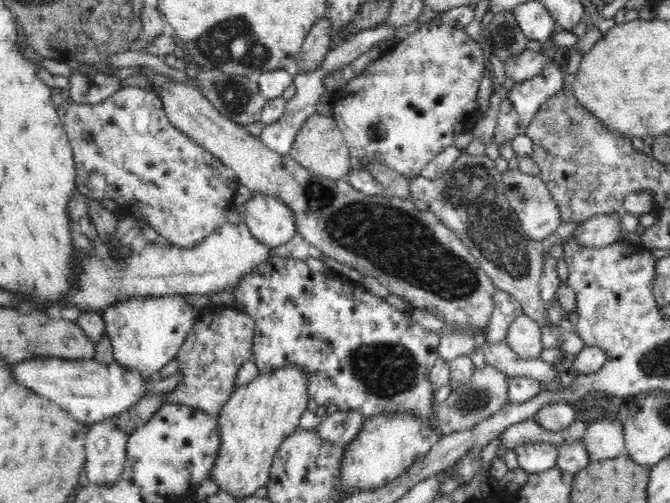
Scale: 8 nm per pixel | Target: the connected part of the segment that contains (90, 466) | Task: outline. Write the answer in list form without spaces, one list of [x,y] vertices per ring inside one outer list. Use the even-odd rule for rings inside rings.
[[[111,417],[90,425],[85,438],[85,465],[83,482],[89,484],[114,484],[124,472],[127,457],[128,434]]]

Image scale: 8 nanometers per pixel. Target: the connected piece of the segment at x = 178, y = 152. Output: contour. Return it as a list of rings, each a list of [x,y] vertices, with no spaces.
[[[157,85],[144,89],[125,87],[93,105],[74,102],[62,95],[54,97],[60,122],[73,150],[76,190],[99,201],[103,198],[115,200],[125,216],[146,219],[172,246],[192,248],[220,226],[224,209],[234,206],[233,200],[240,185],[238,177],[203,145],[172,125],[164,112]]]

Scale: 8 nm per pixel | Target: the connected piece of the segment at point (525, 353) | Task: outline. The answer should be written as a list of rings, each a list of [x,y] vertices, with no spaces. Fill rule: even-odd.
[[[526,314],[512,322],[506,341],[518,358],[541,358],[543,346],[540,328],[538,322]]]

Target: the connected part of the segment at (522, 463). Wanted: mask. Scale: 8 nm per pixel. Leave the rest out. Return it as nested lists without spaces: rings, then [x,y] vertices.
[[[536,442],[514,448],[520,468],[529,473],[539,473],[557,466],[558,446]]]

